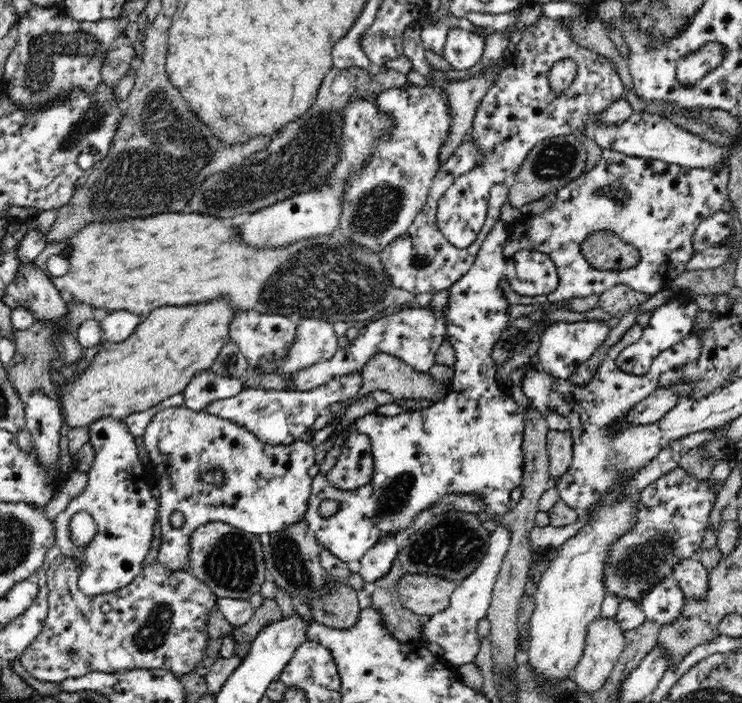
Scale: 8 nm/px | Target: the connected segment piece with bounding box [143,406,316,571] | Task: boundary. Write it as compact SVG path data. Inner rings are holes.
M186 406L169 407L156 413L148 423L143 436L148 457L156 470L152 483L156 484L160 491L157 521L160 523L161 537L156 561L164 569L190 571L189 552L192 533L208 522L224 522L247 533L260 535L282 530L302 520L302 516L306 514L312 482L307 472L308 468L315 464L316 445L313 441L305 442L300 437L290 445L266 444L245 426L208 414L204 410L200 412L190 410ZM208 468L223 470L225 483L221 487L208 485L198 479L198 474L202 474ZM172 512L184 514L186 522L182 528L174 529L168 523Z

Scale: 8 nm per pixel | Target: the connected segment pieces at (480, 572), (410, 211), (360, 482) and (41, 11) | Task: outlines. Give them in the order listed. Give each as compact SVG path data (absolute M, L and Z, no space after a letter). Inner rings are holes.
M498 527L494 532L491 532L486 556L474 569L474 572L464 578L462 586L452 592L450 606L446 610L433 614L425 622L423 635L427 640L442 648L444 660L451 665L460 666L473 663L480 650L482 637L479 635L479 620L487 615L496 576L500 570L502 558L508 550L508 544L510 544L510 535L508 535L506 527Z
M406 84L382 91L372 103L379 114L386 117L390 128L380 132L374 142L372 154L362 162L358 170L344 182L342 190L342 212L338 218L338 231L350 243L364 247L372 253L380 253L393 240L402 236L426 206L432 180L438 172L438 150L450 132L450 113L446 100L438 88L427 84L416 86Z
M358 431L350 433L347 439L327 477L340 490L356 490L369 483L375 471L373 446L369 436Z
M30 2L30 8L18 22L18 42L5 62L2 92L26 113L38 112L54 101L67 101L74 89L91 95L103 82L101 70L110 52L125 42L129 23L122 12L116 18L102 18L96 22L74 20L61 5L40 6Z

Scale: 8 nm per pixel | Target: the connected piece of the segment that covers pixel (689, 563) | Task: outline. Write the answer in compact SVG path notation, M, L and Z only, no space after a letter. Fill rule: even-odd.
M694 556L682 558L672 575L685 594L685 598L702 598L708 591L708 569Z

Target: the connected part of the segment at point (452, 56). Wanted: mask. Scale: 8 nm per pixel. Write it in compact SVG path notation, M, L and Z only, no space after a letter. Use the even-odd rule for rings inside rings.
M460 27L448 31L442 57L453 70L468 70L480 62L484 50L484 38Z

